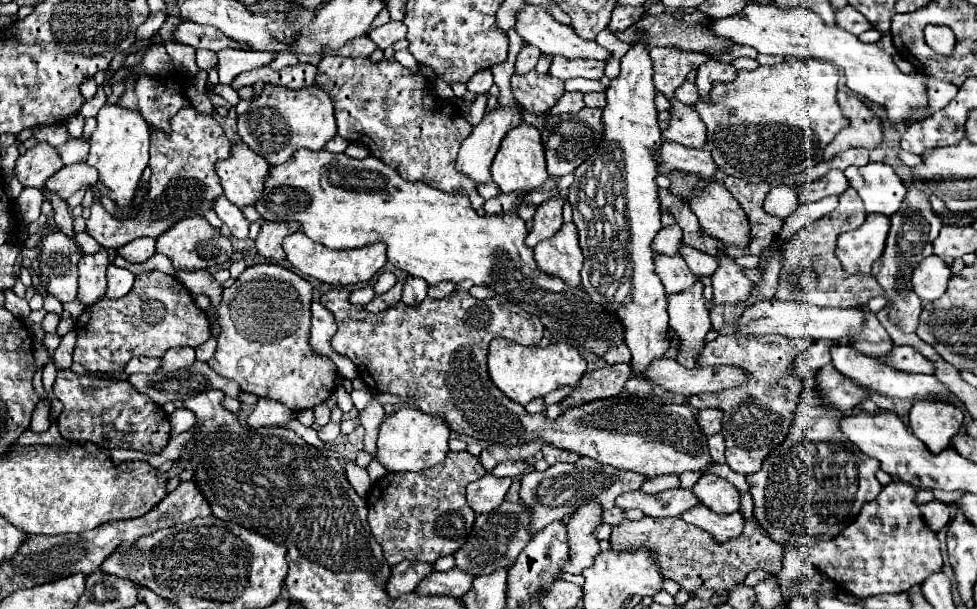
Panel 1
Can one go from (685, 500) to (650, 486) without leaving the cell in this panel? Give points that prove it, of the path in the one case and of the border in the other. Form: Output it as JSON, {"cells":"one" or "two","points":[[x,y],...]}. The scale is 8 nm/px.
{"cells":"two","points":[[641,488],[641,491],[644,491],[648,494],[657,494],[661,493],[661,491],[668,491],[669,489],[680,488]]}

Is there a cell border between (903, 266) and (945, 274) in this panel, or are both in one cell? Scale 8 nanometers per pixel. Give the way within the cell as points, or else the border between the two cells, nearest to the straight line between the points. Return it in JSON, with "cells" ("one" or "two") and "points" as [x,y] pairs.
{"cells":"two","points":[[923,305],[921,298],[918,298],[912,286],[910,286],[910,280],[918,264],[925,257],[934,254]]}

